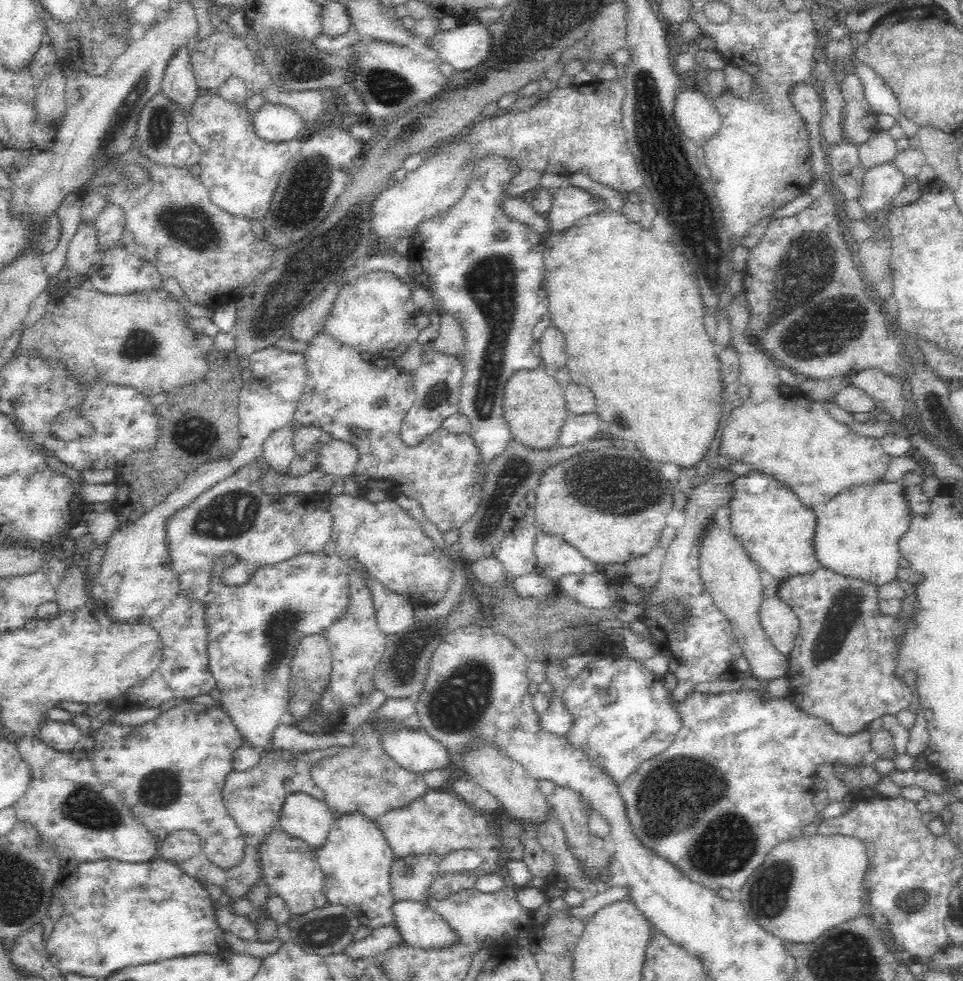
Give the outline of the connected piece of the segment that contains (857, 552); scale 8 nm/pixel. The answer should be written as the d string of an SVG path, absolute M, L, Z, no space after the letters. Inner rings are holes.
M884 478L878 481L861 483L840 490L836 497L818 509L818 526L816 528L815 549L821 566L831 568L842 574L855 574L869 578L876 584L886 584L897 578L900 539L910 530L914 520L910 499L908 499L909 483L901 480L886 482Z

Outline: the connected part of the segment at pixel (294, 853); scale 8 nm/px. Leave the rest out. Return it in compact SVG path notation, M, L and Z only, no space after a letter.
M277 830L271 834L261 845L260 852L262 855L263 871L265 872L263 882L269 885L274 895L282 897L287 904L289 914L306 914L314 909L324 908L330 900L327 899L325 890L323 890L324 871L318 864L316 853L310 849L306 842L298 840L282 830Z

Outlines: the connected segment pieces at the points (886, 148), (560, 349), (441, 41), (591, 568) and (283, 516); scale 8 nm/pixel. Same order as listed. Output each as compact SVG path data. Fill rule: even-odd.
M886 130L874 131L870 139L858 145L862 162L867 168L890 162L897 153L896 140Z
M548 324L539 338L540 359L543 367L560 368L567 364L567 342L565 334L553 324Z
M481 23L459 24L450 31L437 33L430 38L426 46L438 51L439 62L446 62L454 70L470 70L488 62L490 54L494 54L494 35L490 26Z
M538 530L533 546L539 573L558 582L565 574L590 574L602 570L602 564L588 560L562 536Z
M256 464L240 468L230 478L196 498L192 504L175 512L167 522L168 546L171 552L173 569L179 574L182 590L192 597L210 603L215 598L208 584L212 565L210 560L224 552L235 552L238 560L222 572L222 580L228 586L246 584L254 573L263 566L272 566L287 558L307 552L326 551L332 536L334 515L330 508L318 508L325 497L322 493L270 493L264 487L266 474Z

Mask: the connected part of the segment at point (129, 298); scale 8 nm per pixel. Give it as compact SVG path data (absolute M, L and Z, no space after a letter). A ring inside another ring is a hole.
M146 286L140 290L118 294L100 292L92 287L52 288L44 316L25 328L21 348L39 348L43 356L59 358L77 372L87 376L97 375L108 382L126 384L137 388L145 397L170 391L178 387L203 382L209 371L208 350L215 339L191 326L191 320L182 302L159 286Z

